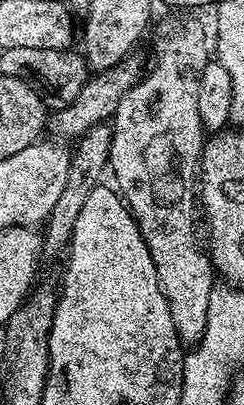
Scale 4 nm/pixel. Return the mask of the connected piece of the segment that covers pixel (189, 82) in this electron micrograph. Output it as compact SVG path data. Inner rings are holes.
M174 21L171 25L166 25L158 33L158 50L154 53L154 66L149 66L148 72L141 81L120 99L112 118L112 147L110 148L109 172L114 173L113 184L117 192L121 194L127 205L130 207L130 214L134 216L134 222L138 224L140 235L146 240L148 251L152 255L152 263L156 267L156 279L160 283L160 291L164 291L164 299L168 299L168 311L172 311L172 323L176 323L178 338L183 346L193 347L198 344L205 335L205 323L208 321L209 293L216 285L216 270L214 263L210 259L210 254L205 248L198 246L198 221L200 225L200 209L196 204L196 190L200 185L200 166L202 164L202 146L204 144L204 126L200 119L198 104L200 103L200 79L204 76L204 67L212 59L212 49L206 46L206 33L202 30L202 25L198 21Z

